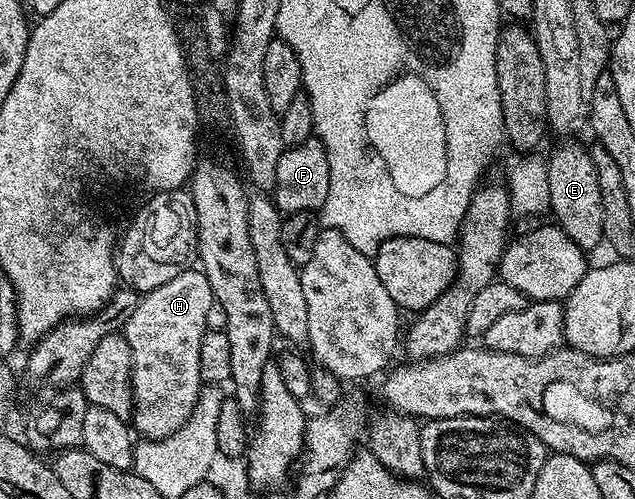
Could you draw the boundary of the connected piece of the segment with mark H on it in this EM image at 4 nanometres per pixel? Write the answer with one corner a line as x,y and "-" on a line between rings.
189,269
178,273
178,277
173,277
170,281
166,281
166,285
158,285
158,289
141,294
140,304
137,305
134,309
134,313
130,313
130,317
124,322
122,334
124,340
130,345
130,357
132,358
132,417
130,423
137,436
143,437
145,440
170,437
170,435
178,430
179,427
187,421
187,418
190,417
191,411
194,409
195,403
198,401
202,390
202,380
200,370
198,369
198,348
202,345
204,332
208,330
206,313
209,312
212,301
210,281
204,275
203,270

